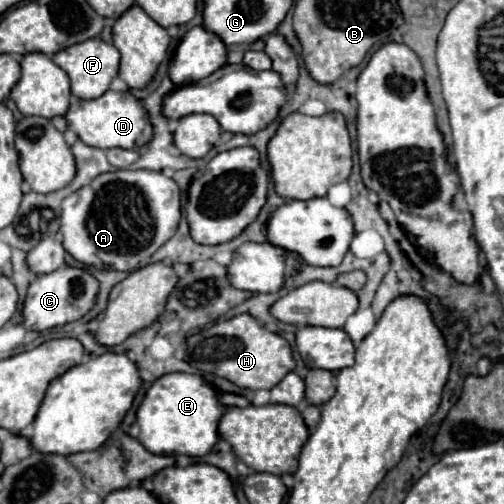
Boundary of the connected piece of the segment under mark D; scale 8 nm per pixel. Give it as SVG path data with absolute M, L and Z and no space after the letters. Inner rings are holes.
M106 91L102 97L92 99L92 101L72 99L72 105L66 113L66 121L68 121L68 127L86 145L98 147L98 149L104 149L104 151L114 149L114 147L138 149L138 147L148 145L154 137L154 127L148 121L146 107L130 91L124 91L124 93Z

